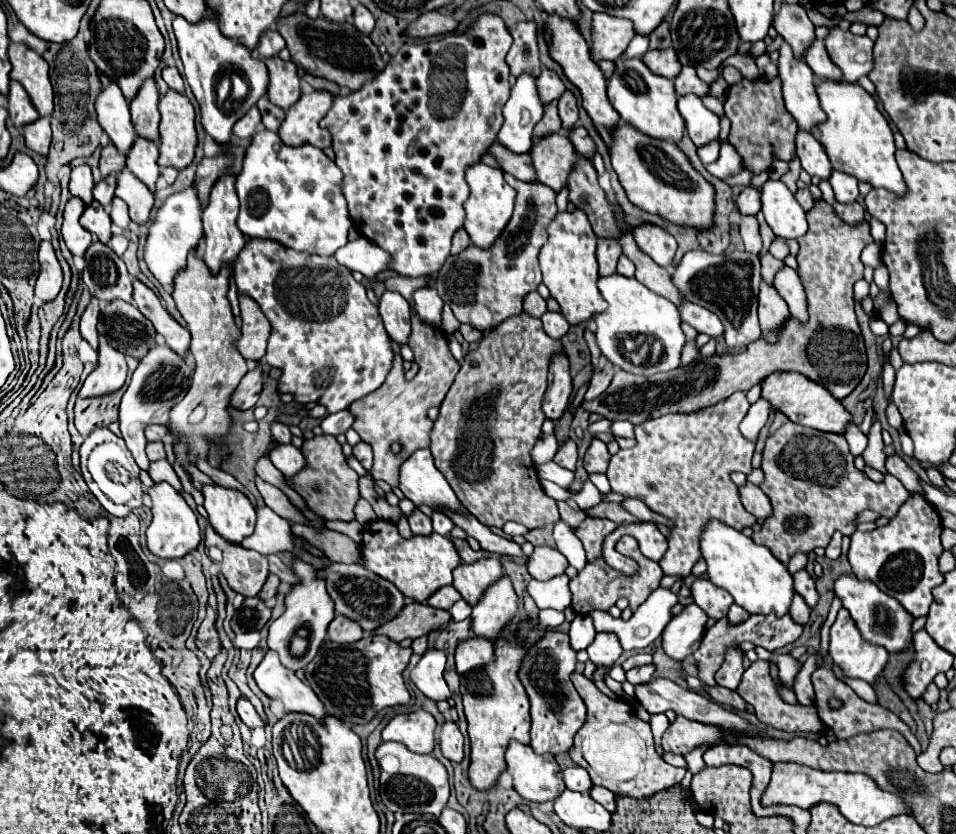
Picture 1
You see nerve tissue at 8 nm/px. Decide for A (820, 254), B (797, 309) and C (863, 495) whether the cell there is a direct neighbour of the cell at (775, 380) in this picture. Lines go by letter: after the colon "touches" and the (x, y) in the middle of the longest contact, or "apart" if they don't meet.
A: touches (803, 375)
B: apart
C: touches (815, 429)

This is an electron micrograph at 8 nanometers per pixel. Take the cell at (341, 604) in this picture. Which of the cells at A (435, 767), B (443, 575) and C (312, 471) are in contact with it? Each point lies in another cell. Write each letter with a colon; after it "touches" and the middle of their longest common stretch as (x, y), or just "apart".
A: apart
B: touches (386, 579)
C: apart

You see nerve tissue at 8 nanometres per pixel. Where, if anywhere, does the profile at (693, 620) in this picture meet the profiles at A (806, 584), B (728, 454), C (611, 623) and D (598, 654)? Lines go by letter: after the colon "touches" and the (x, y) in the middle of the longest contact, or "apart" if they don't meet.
A: apart
B: apart
C: touches (666, 625)
D: apart

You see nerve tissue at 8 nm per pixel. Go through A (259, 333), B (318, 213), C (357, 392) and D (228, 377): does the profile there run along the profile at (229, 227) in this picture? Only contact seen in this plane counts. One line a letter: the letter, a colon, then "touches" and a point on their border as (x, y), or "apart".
A: apart
B: touches (238, 206)
C: touches (238, 253)
D: touches (209, 267)

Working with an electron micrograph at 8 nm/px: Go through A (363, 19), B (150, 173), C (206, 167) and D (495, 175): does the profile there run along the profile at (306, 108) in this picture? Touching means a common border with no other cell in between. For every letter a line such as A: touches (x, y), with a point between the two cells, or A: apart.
A: apart
B: apart
C: apart
D: apart

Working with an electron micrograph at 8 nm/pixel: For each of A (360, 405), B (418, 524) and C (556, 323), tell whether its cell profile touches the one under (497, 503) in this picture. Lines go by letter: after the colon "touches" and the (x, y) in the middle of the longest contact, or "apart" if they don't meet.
A: touches (451, 385)
B: apart
C: touches (547, 333)

